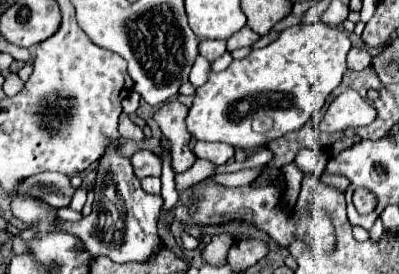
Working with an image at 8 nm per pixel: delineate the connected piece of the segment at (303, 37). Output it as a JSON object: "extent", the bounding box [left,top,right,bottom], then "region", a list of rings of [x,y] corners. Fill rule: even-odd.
{"extent":[186,22,350,152],"region":[[[322,22],[286,28],[272,44],[252,50],[242,60],[232,60],[224,72],[210,74],[208,82],[196,90],[186,118],[190,134],[196,140],[224,142],[254,152],[274,138],[300,130],[324,106],[328,94],[340,86],[350,48],[342,28]],[[266,120],[270,126],[264,132]],[[256,126],[262,126],[262,132],[256,132]]]}

